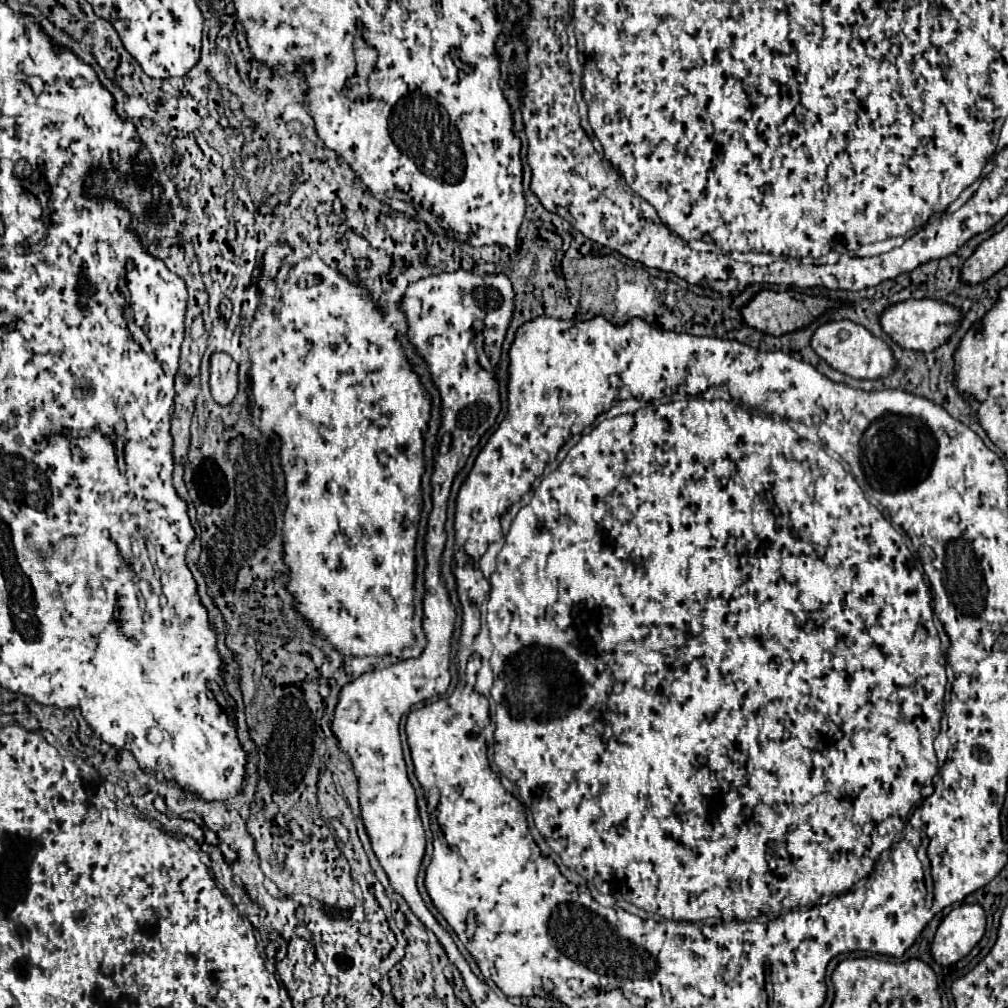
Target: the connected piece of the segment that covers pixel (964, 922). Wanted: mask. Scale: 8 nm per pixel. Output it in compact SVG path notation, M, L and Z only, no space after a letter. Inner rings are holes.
M959 905L939 925L931 943L933 959L939 965L953 965L967 957L985 935L985 911L981 905Z

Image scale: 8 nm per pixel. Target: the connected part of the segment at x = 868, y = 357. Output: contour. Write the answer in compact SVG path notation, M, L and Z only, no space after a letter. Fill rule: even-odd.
M847 319L821 325L815 331L815 335L811 337L811 345L813 345L815 353L821 359L825 359L833 369L837 369L853 379L883 379L889 373L893 373L893 369L897 367L897 361L895 361L891 347L881 337L875 337L865 327L851 323ZM841 331L845 331L847 337L841 337L839 335Z

